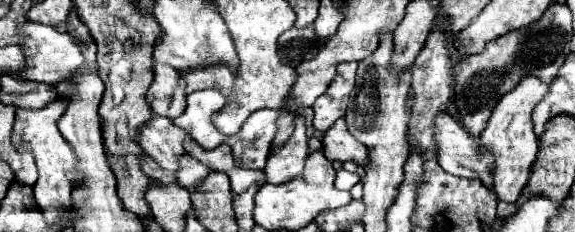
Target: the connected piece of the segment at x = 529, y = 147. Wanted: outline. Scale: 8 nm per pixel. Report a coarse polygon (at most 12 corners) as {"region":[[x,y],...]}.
{"region":[[533,75],[501,97],[479,137],[499,201],[515,203],[539,151]]}

